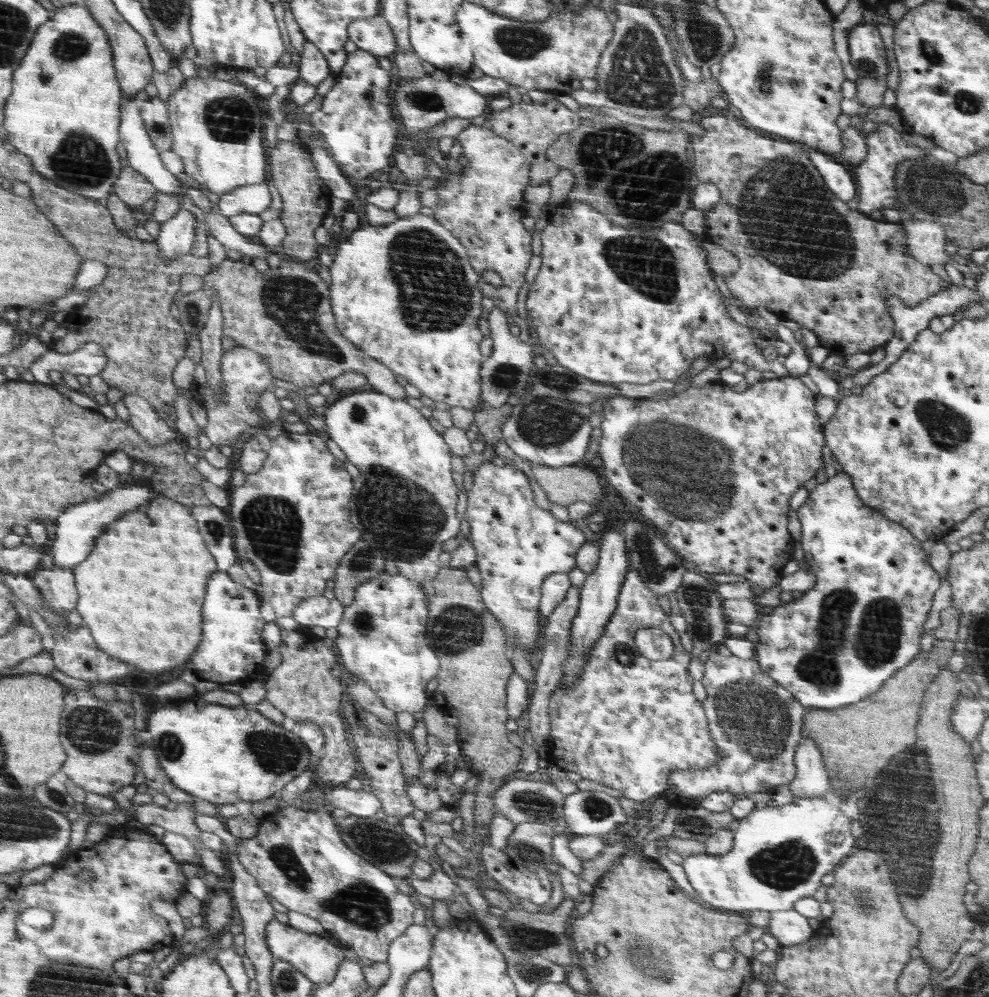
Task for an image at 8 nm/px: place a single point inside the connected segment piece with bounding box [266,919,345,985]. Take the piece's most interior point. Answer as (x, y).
(319, 959)

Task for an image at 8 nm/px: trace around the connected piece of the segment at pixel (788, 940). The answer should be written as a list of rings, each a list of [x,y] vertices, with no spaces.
[[[794,909],[770,913],[767,932],[776,938],[780,947],[803,944],[813,934],[808,918]]]

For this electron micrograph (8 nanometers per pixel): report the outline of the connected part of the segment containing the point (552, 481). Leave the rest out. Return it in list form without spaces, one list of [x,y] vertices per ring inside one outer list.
[[[534,463],[534,466],[528,470],[528,476],[536,480],[540,488],[546,493],[546,498],[554,504],[561,504],[566,507],[576,501],[595,504],[594,498],[602,498],[598,474],[594,474],[592,470],[580,470],[580,466],[548,468]]]

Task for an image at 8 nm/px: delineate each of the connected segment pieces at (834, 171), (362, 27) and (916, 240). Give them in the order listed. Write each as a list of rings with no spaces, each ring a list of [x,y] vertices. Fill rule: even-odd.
[[[809,148],[809,152],[813,164],[819,169],[819,173],[824,177],[824,180],[828,180],[828,188],[835,193],[835,196],[842,200],[844,204],[853,200],[856,196],[854,180],[846,172],[842,162],[838,164],[836,160],[830,158],[830,154],[826,156],[824,151]]]
[[[383,15],[355,20],[348,28],[348,35],[350,42],[354,42],[360,50],[373,56],[391,59],[398,50],[395,33]]]
[[[902,220],[907,231],[907,240],[912,255],[926,265],[948,262],[944,244],[947,242],[945,230],[935,220]]]

